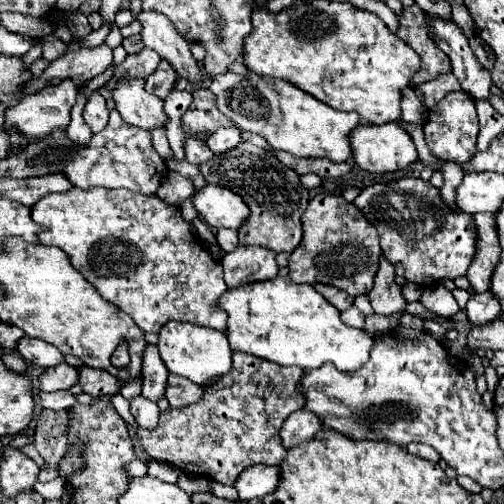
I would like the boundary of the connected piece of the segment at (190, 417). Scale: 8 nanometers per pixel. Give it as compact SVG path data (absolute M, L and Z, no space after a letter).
M233 353L231 371L223 375L215 385L205 387L205 395L199 403L181 409L169 407L165 413L161 413L159 425L155 429L137 427L141 447L145 447L145 453L155 461L165 461L179 471L203 475L223 485L235 485L237 477L249 465L281 465L287 451L281 445L279 429L283 421L303 405L303 397L297 393L301 375L303 371L297 367L281 369L281 365L261 361L259 357L249 357L249 353Z

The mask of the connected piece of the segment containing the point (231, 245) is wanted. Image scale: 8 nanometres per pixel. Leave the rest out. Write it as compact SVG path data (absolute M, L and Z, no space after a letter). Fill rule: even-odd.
M219 229L219 233L217 233L217 243L219 243L219 247L221 247L225 253L233 251L233 249L239 245L237 233L235 233L233 229Z

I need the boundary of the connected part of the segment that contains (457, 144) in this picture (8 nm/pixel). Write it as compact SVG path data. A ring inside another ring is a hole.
M465 91L449 93L443 101L439 101L433 109L427 111L427 123L423 125L425 141L431 149L431 153L443 161L455 161L459 165L465 165L469 157L475 157L475 141L479 135L479 123L475 113L475 99L469 97Z

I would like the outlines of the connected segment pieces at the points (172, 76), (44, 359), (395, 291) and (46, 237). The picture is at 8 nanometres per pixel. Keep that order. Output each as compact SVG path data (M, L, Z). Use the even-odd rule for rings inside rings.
M161 61L159 67L155 69L155 73L145 79L145 89L149 93L165 99L167 93L175 87L175 81L177 81L177 73L173 71L173 67L167 61Z
M21 337L17 341L17 353L27 359L29 363L35 363L39 367L55 367L63 363L63 355L49 343L33 337Z
M381 255L375 285L369 291L369 301L379 315L403 311L407 305L401 287L395 283L395 265L385 255Z
M73 187L65 193L45 195L31 207L31 217L41 227L41 245L63 249L69 255L73 267L89 283L93 283L107 301L115 303L121 311L131 315L143 331L159 333L159 329L169 321L187 321L225 333L227 313L217 309L217 299L227 291L223 281L223 267L191 233L191 225L181 217L179 207L167 205L157 195L139 195L129 189L95 187L83 191Z

